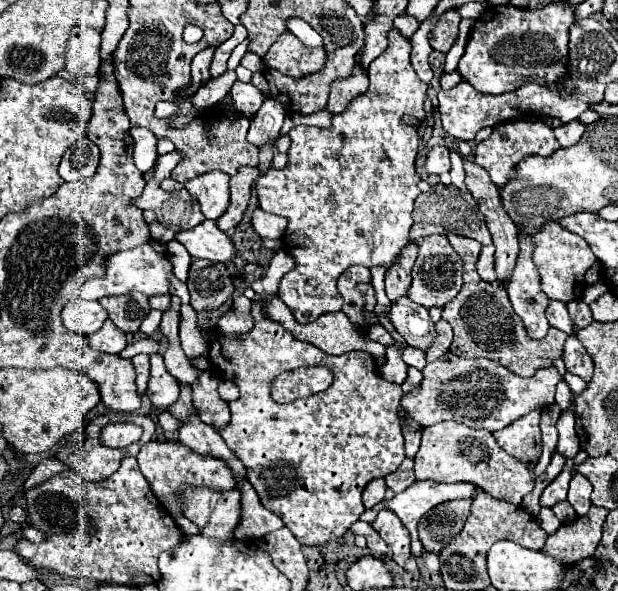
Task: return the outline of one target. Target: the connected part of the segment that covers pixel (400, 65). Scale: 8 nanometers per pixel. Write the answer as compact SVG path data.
M391 29L389 31L389 47L383 55L379 55L371 65L369 65L369 89L363 93L363 95L357 95L345 111L333 115L331 119L331 125L327 129L319 129L319 127L307 127L307 125L295 125L291 131L289 131L289 139L291 139L291 147L287 151L287 167L285 169L275 169L271 167L265 175L261 175L257 179L257 199L259 199L259 207L267 213L273 213L273 215L281 215L287 219L287 227L285 227L285 233L283 233L283 239L281 239L281 245L283 249L295 259L295 269L291 269L283 279L281 279L281 287L279 287L279 297L283 299L283 303L291 309L295 321L299 323L311 323L315 321L319 315L323 313L329 313L329 311L341 311L343 307L343 299L337 291L337 279L341 277L343 271L347 271L351 265L363 265L363 267L385 267L389 269L399 257L401 257L401 249L405 245L411 243L409 239L409 229L413 225L413 217L411 217L411 211L413 211L413 203L417 199L417 195L421 193L419 191L419 181L421 177L417 175L415 171L415 157L417 157L417 151L419 151L419 133L415 127L409 127L409 125L403 125L401 123L401 117L403 115L413 115L417 119L425 119L425 111L423 111L423 99L425 99L425 91L427 91L427 85L423 81L419 81L419 77L415 75L413 67L409 65L409 53L411 53L411 47L409 47L409 41L397 31L397 29Z

